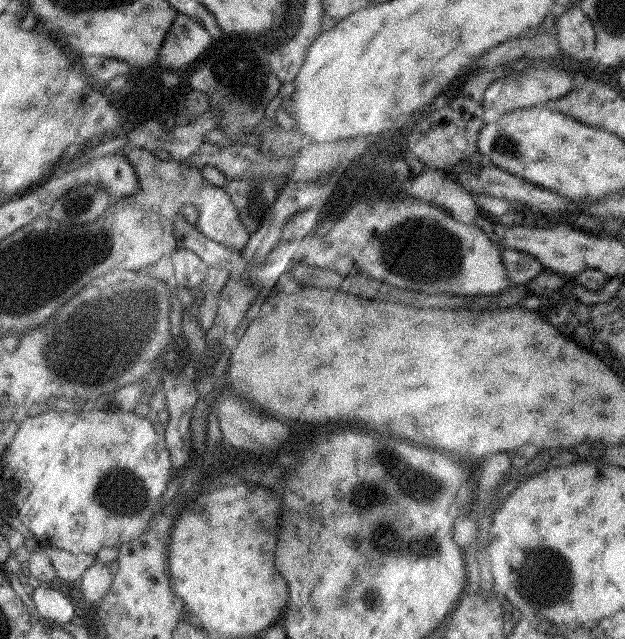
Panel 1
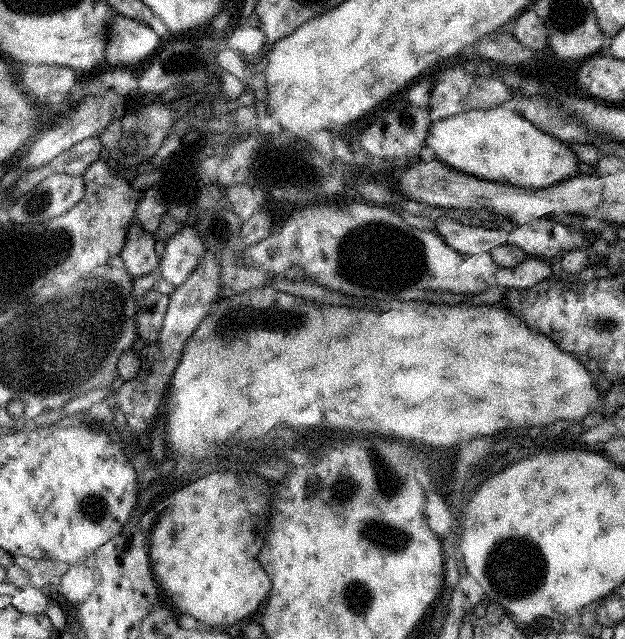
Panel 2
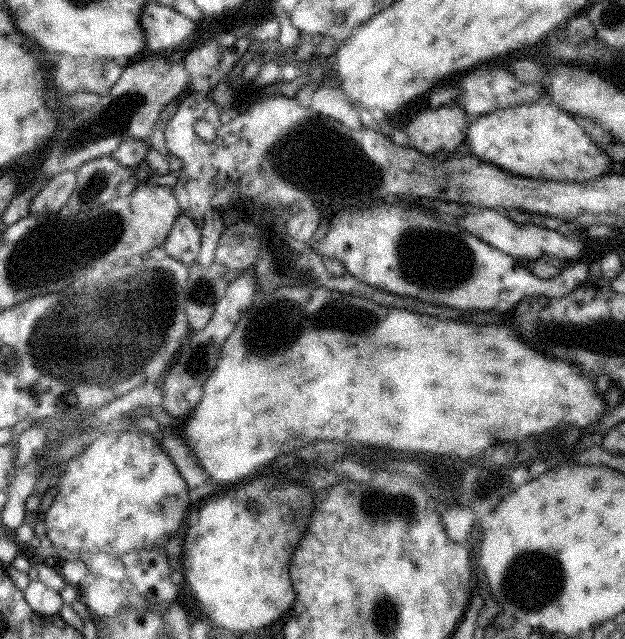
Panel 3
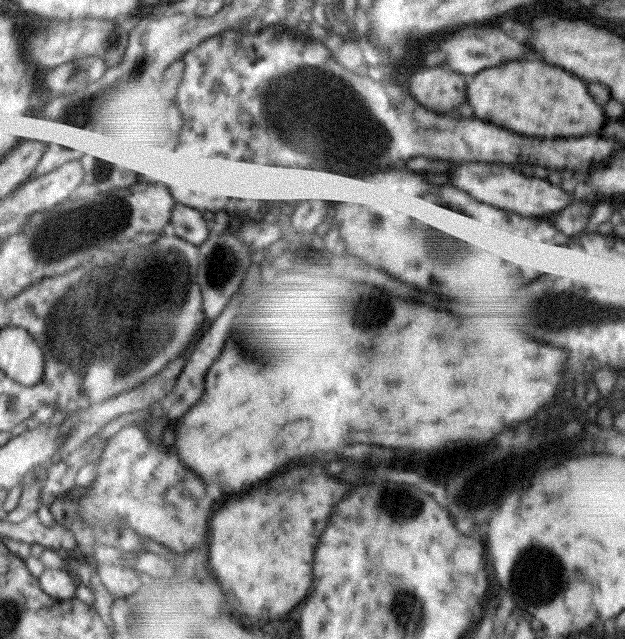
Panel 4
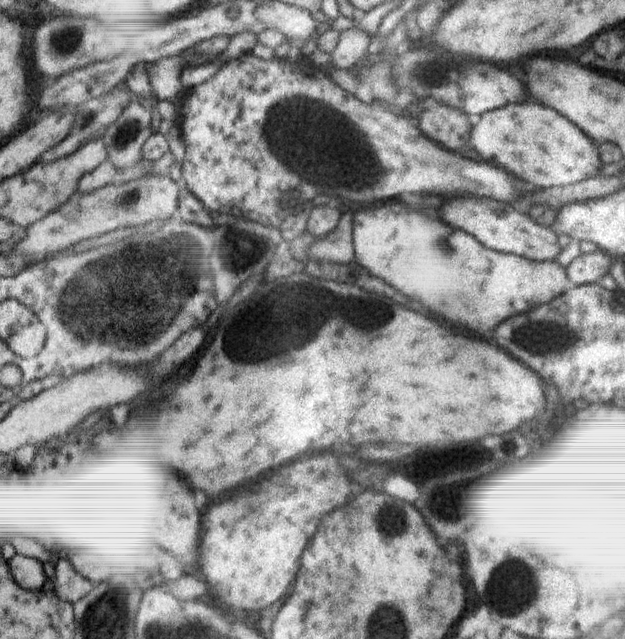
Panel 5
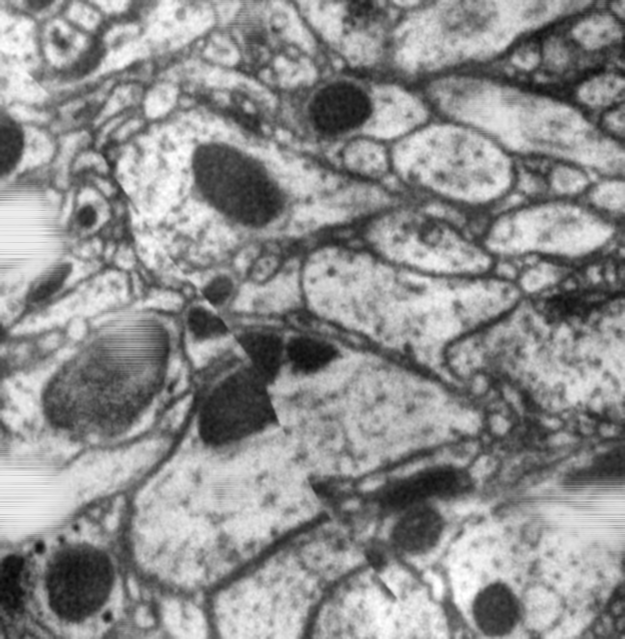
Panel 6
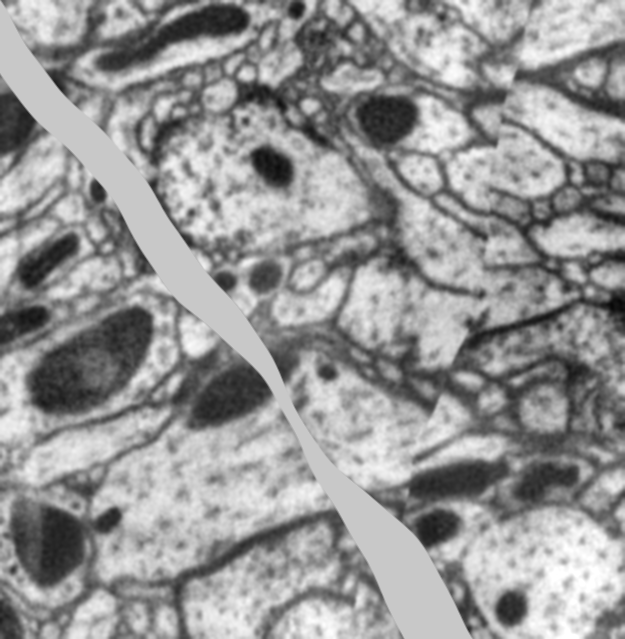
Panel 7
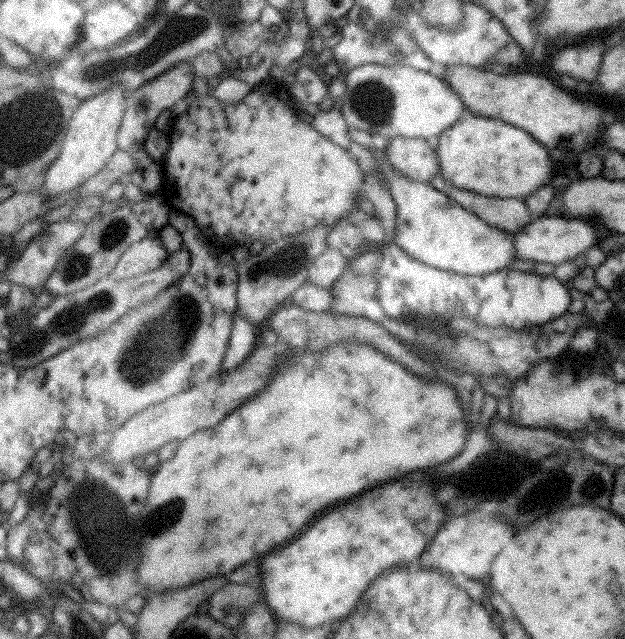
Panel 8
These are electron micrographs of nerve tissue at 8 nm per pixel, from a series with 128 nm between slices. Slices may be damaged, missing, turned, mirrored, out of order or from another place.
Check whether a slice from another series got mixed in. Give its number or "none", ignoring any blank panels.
none

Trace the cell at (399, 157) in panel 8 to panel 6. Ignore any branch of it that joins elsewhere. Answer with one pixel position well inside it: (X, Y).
(368, 159)

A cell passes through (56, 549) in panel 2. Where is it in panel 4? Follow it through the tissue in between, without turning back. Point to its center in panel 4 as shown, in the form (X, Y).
(150, 491)

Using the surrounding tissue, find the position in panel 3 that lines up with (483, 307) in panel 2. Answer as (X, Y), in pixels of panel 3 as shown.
(509, 318)

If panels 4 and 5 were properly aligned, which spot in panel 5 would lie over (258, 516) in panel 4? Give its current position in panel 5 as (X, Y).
(242, 508)

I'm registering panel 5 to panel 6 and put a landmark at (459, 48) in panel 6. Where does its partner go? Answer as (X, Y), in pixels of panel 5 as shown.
(543, 29)

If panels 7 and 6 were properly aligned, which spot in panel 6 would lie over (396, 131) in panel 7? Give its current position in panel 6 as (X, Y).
(333, 120)

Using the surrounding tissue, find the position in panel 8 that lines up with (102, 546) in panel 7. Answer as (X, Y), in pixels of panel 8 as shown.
(166, 536)

